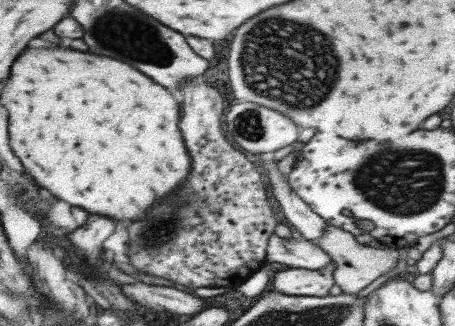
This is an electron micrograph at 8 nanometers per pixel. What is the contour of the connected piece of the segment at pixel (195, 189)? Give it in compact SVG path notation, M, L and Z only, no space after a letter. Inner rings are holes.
M200 78L184 81L178 89L183 95L178 128L190 159L189 175L185 181L153 205L139 221L129 221L125 253L129 264L137 272L163 278L186 290L200 287L236 289L265 261L265 251L270 235L277 227L269 206L261 175L241 150L234 149L221 133L221 113L225 105L219 92L203 83Z

